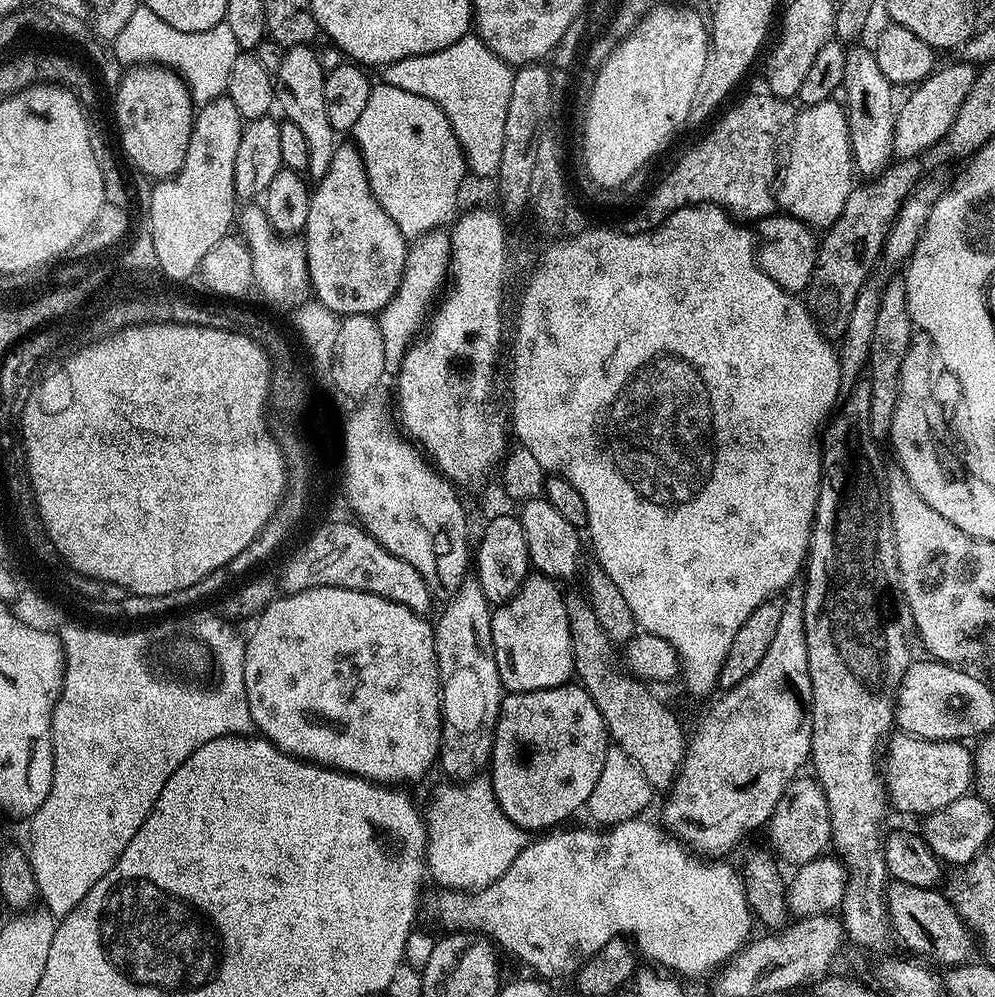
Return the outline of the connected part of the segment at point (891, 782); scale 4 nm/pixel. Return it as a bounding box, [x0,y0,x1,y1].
[882,734,976,818]

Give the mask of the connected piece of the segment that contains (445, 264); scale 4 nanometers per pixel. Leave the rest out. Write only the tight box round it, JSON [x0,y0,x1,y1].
[378,231,452,370]

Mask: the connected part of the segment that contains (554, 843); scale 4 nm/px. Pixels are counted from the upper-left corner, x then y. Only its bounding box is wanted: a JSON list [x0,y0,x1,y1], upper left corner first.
[441,818,754,981]

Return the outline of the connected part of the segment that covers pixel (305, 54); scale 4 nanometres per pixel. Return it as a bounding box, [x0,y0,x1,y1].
[278,47,338,182]

